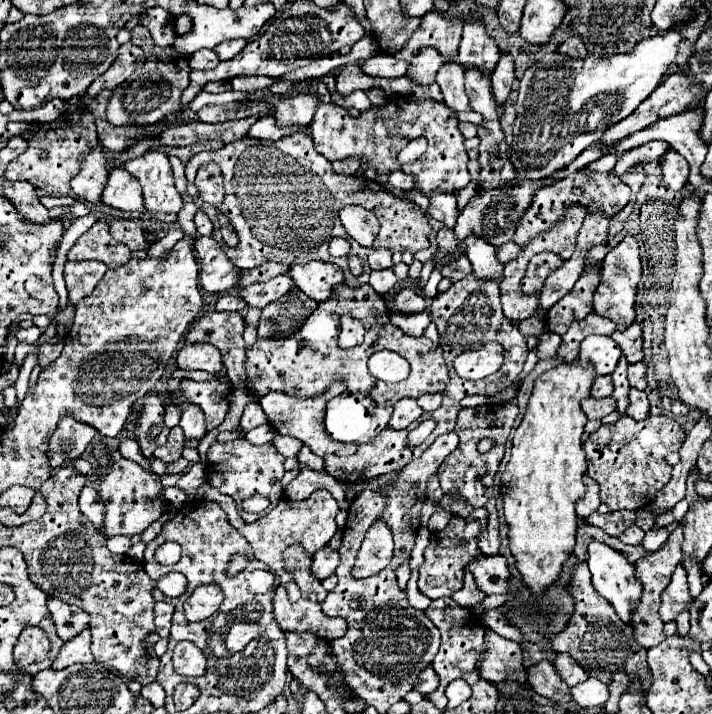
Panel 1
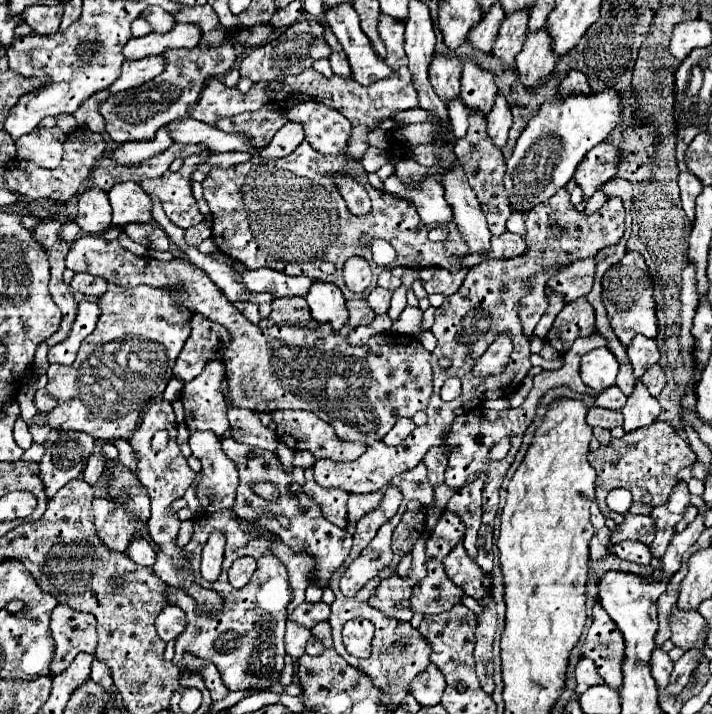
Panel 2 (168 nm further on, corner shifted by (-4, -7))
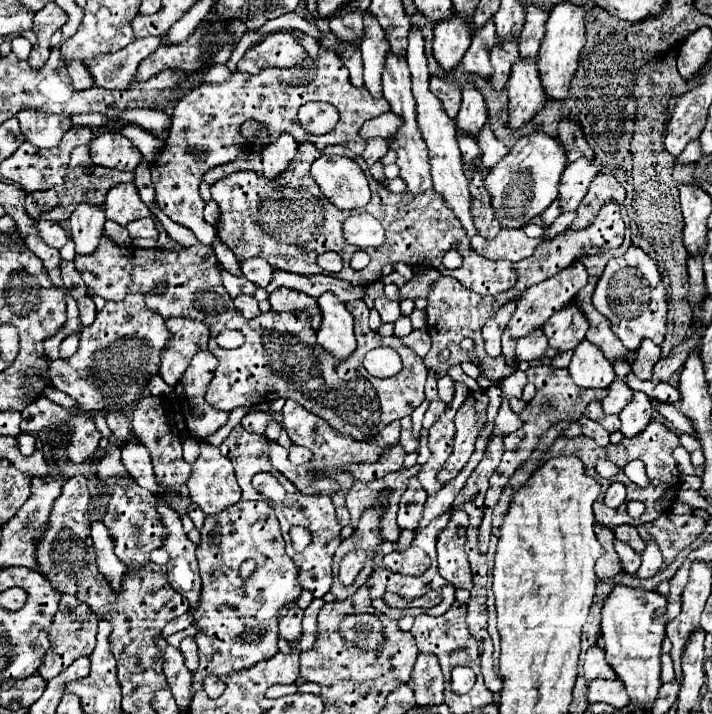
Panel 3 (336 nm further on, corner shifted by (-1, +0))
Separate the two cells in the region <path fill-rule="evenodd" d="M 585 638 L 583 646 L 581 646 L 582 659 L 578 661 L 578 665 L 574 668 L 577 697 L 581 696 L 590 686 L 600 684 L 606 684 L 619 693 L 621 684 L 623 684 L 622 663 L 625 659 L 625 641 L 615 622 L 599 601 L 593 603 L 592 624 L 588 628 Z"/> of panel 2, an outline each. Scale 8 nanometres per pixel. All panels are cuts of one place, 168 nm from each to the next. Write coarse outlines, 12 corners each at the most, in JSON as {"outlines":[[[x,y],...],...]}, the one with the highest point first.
{"outlines":[[[599,601],[581,646],[606,686],[620,692],[625,641]],[[582,657],[574,668],[576,694],[605,684],[594,661]]]}

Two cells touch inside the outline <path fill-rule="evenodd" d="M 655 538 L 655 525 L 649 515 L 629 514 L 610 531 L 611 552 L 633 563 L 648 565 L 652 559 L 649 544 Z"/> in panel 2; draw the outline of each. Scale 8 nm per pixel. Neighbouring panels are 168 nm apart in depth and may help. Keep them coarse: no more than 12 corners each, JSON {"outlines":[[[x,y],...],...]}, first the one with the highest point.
{"outlines":[[[629,514],[610,544],[623,540],[652,544],[655,525],[649,515]],[[635,540],[611,545],[616,557],[643,565],[653,558],[649,545]]]}

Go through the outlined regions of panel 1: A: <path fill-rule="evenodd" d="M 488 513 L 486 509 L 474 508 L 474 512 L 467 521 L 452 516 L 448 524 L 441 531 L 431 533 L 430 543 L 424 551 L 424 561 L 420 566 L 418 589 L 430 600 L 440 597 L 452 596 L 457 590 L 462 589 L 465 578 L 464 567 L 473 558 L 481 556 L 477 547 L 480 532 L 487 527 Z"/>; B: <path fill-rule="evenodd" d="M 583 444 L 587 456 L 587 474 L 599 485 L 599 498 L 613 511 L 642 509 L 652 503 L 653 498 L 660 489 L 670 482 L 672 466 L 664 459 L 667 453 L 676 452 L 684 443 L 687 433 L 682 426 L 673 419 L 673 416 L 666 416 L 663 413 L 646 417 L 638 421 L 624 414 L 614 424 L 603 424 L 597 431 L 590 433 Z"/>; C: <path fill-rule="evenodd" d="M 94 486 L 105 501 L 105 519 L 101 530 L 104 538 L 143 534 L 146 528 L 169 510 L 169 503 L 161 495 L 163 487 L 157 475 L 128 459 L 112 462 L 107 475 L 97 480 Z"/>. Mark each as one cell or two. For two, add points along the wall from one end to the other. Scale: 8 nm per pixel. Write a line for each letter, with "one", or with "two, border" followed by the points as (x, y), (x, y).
A: one
B: one
C: one

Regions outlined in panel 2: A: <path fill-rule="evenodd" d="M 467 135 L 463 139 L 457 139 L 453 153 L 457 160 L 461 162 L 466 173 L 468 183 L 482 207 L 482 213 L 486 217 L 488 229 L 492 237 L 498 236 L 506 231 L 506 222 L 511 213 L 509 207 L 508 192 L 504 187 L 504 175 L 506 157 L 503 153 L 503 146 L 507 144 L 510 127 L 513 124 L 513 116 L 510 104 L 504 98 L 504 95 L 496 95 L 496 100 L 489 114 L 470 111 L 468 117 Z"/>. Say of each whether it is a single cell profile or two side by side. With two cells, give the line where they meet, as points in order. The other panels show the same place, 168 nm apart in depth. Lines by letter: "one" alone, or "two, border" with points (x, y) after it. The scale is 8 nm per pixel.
A: two, border (486, 115), (487, 136), (497, 147), (502, 149)

